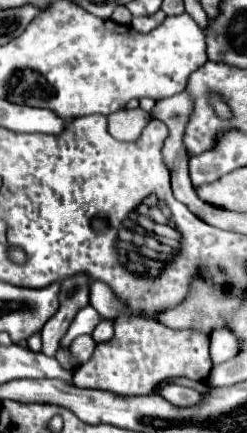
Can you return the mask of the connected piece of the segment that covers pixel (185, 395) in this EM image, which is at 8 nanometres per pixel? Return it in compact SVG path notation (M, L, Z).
M171 384L171 386L165 386L165 390L161 390L161 396L177 406L191 406L195 402L199 402L199 392L193 390L193 388L187 388L187 386L177 386L177 384Z

